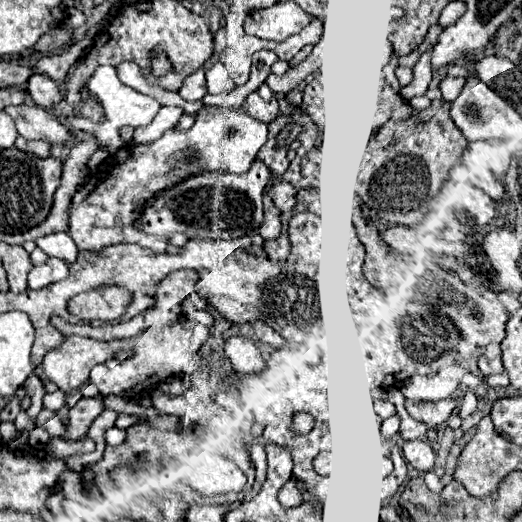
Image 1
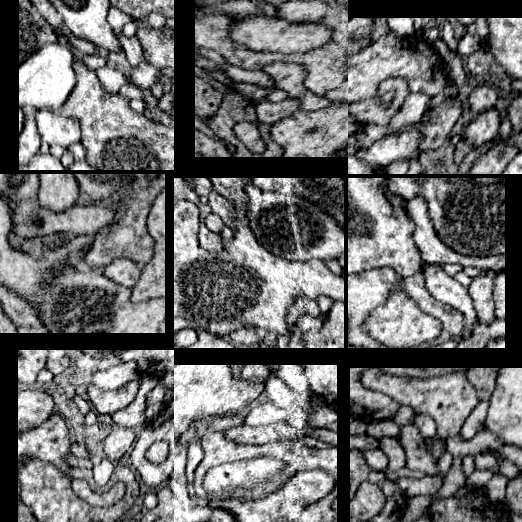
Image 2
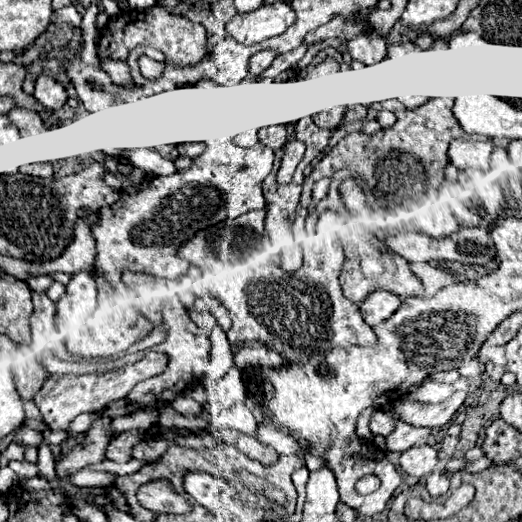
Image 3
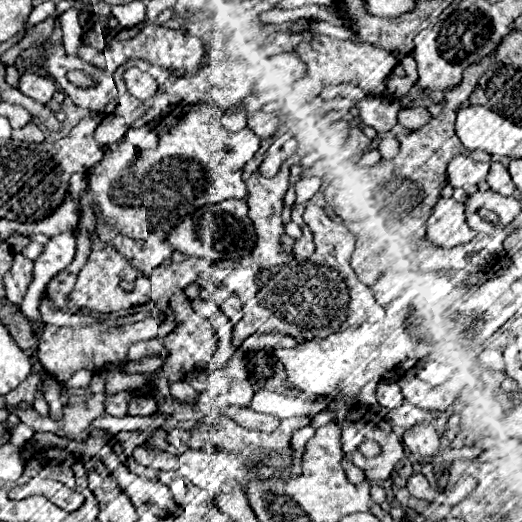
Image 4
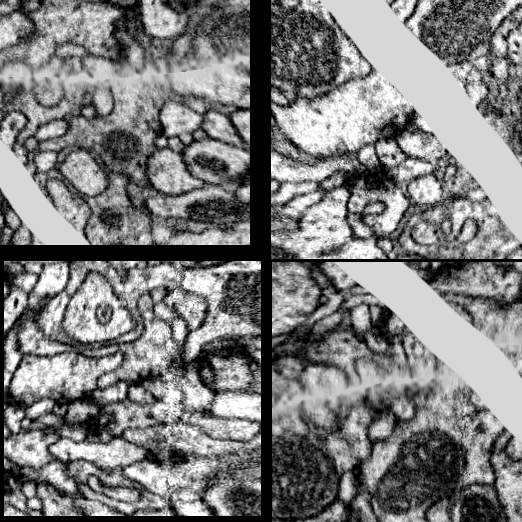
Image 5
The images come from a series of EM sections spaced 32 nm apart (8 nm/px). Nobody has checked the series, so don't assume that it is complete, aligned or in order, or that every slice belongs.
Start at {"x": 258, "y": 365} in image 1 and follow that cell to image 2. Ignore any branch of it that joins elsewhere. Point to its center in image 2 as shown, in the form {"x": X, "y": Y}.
{"x": 255, "y": 371}

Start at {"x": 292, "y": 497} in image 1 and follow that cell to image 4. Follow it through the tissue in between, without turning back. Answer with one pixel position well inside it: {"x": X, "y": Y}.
{"x": 354, "y": 476}

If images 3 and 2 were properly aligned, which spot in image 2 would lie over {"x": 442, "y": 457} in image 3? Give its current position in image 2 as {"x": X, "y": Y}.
{"x": 99, "y": 446}

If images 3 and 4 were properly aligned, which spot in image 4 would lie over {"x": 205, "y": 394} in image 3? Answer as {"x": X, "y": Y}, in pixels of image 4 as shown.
{"x": 205, "y": 382}

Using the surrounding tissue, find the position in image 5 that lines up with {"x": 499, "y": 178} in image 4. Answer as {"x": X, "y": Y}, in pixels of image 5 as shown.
{"x": 219, "y": 128}

